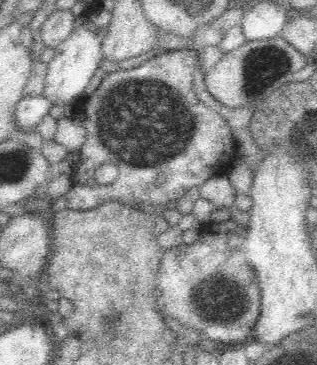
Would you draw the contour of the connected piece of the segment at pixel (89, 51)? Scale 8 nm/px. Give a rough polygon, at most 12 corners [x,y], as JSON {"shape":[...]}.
{"shape":[[80,25],[55,49],[44,92],[52,106],[84,95],[104,35]]}

